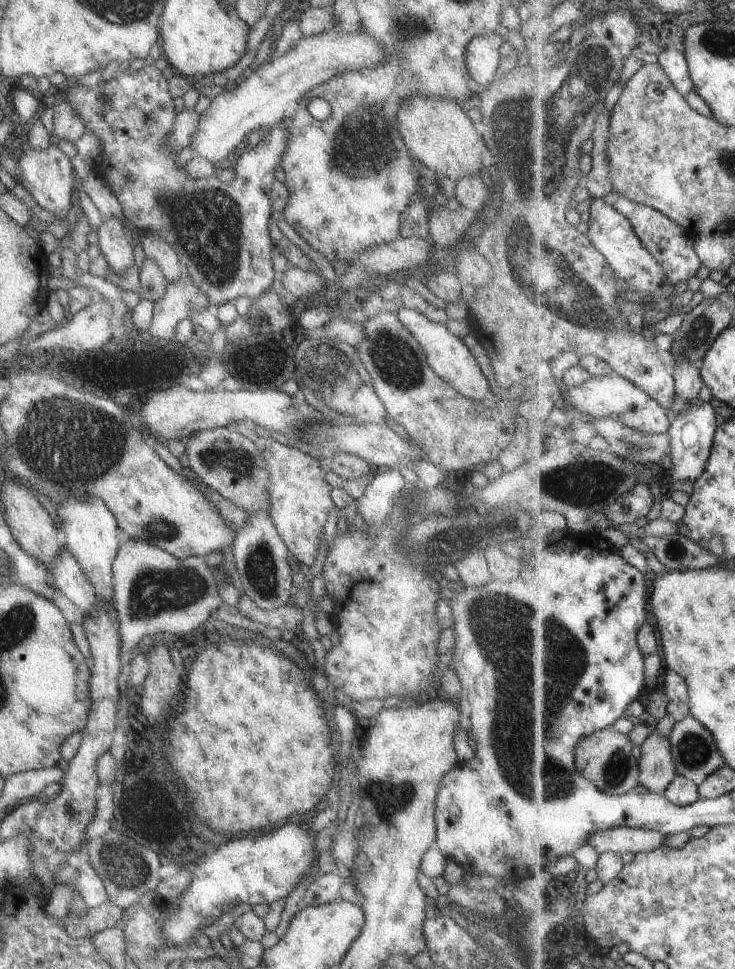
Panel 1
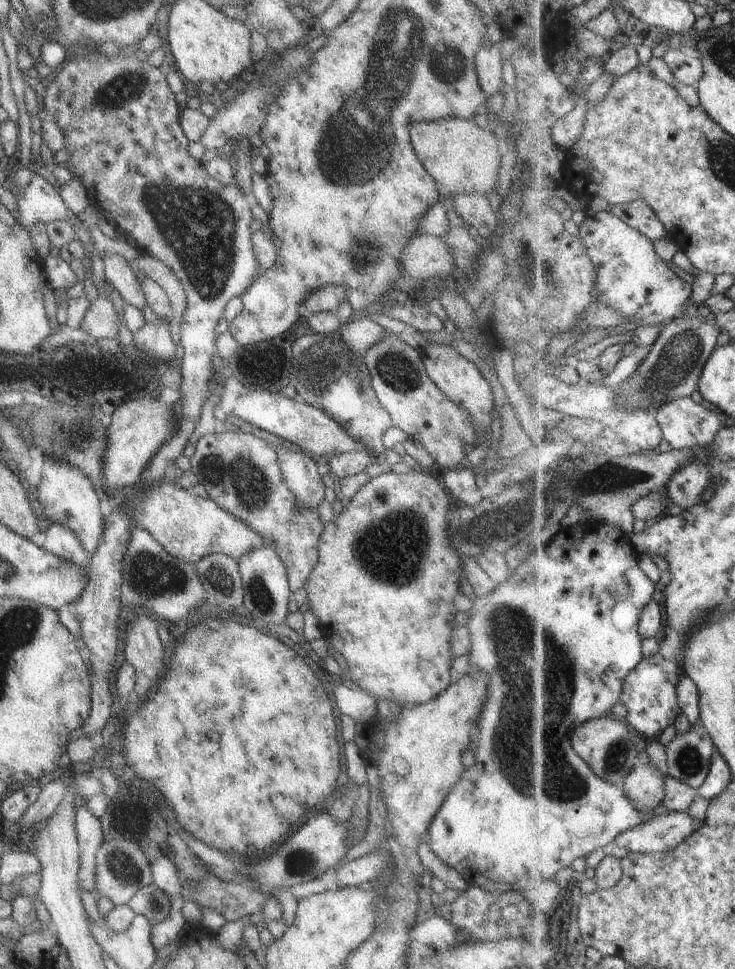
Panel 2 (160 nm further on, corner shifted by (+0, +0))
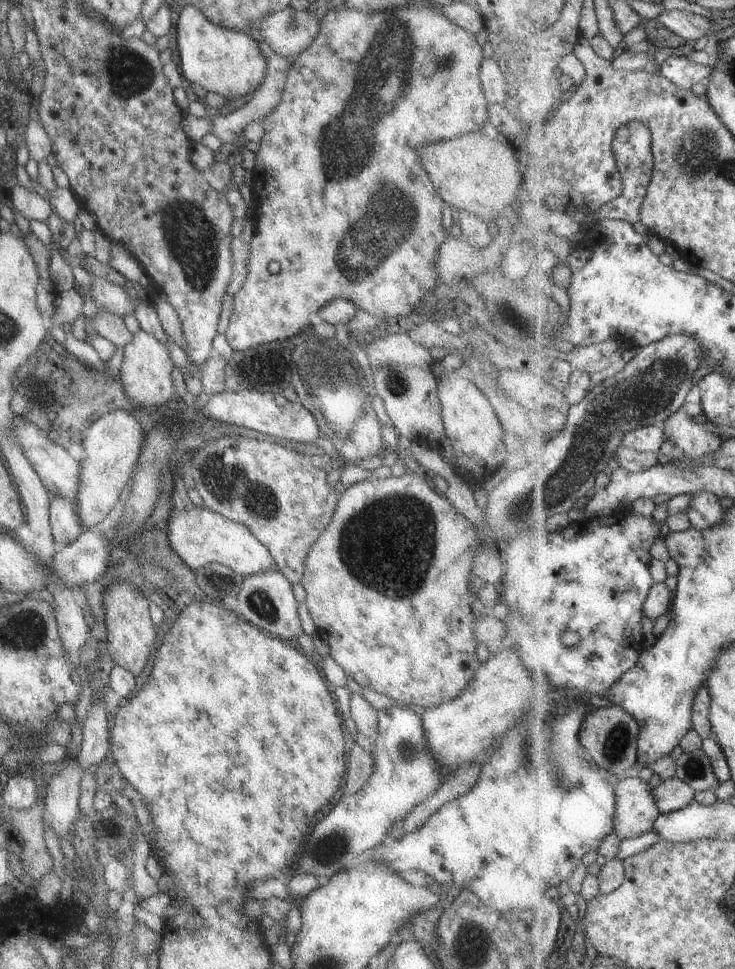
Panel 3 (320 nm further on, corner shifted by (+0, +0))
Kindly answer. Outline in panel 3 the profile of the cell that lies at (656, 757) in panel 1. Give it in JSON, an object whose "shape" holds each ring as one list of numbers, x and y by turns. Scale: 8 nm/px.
{"shape":[[634,774,616,780,617,812,615,818,615,834,619,839,635,838,653,831,655,820,661,816,657,800,653,796,653,788]]}

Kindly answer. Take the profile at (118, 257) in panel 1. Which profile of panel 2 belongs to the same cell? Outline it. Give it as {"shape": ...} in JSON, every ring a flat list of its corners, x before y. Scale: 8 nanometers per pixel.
{"shape":[[119,255,101,258,105,282,117,290,125,305,133,305,146,313,146,302,140,291,140,283,135,278,135,272,126,263,127,261]]}

